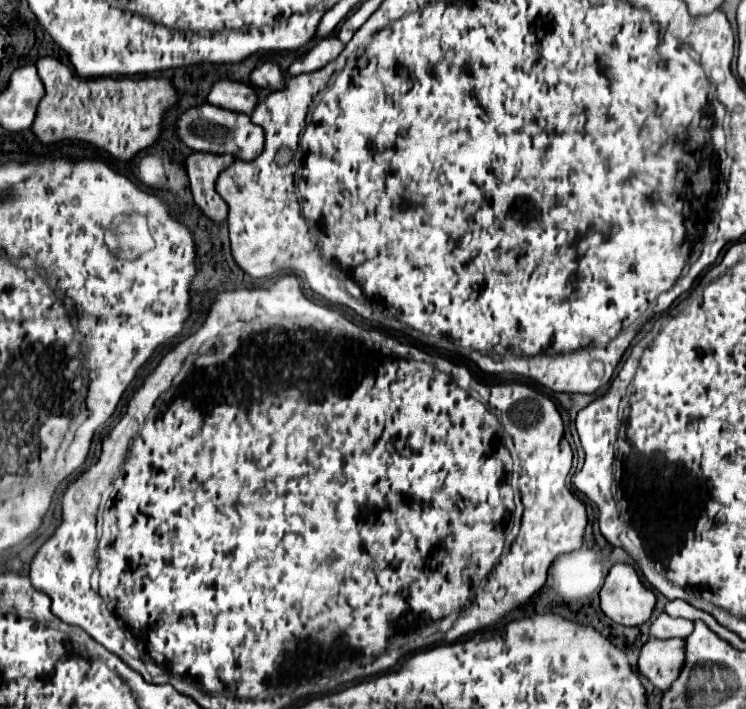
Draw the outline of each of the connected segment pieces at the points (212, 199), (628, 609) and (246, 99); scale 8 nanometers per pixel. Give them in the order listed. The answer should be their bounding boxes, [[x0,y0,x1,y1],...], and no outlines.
[[187,152,235,224],[601,564,657,626],[207,80,259,114]]

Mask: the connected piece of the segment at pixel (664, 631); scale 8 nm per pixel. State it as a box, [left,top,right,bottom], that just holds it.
[651,614,693,638]

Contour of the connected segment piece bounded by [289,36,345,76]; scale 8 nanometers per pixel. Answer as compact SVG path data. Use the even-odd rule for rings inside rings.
M327 36L323 40L319 40L305 56L297 58L291 66L289 66L289 74L297 76L297 74L307 74L313 70L323 68L327 62L335 60L341 50L345 48L345 44L337 38L337 36Z

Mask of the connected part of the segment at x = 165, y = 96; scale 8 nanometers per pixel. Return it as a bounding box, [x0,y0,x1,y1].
[31,56,181,162]

